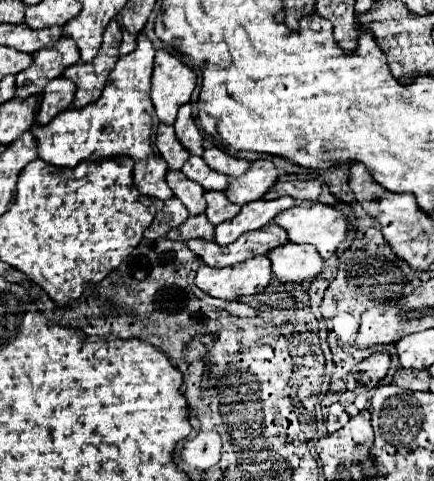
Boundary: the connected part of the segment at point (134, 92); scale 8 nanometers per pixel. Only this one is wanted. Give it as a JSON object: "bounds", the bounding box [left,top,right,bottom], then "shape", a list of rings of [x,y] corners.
{"bounds":[30,34,172,200],"shape":[[[140,34],[136,40],[136,50],[122,56],[114,72],[110,74],[102,96],[76,110],[68,108],[54,116],[46,126],[32,126],[30,132],[38,140],[38,156],[54,166],[74,168],[82,160],[100,160],[108,156],[130,156],[134,160],[134,186],[144,196],[154,196],[160,200],[172,198],[172,190],[166,184],[168,164],[160,156],[154,144],[158,118],[150,100],[150,76],[154,64],[154,46]]]}

